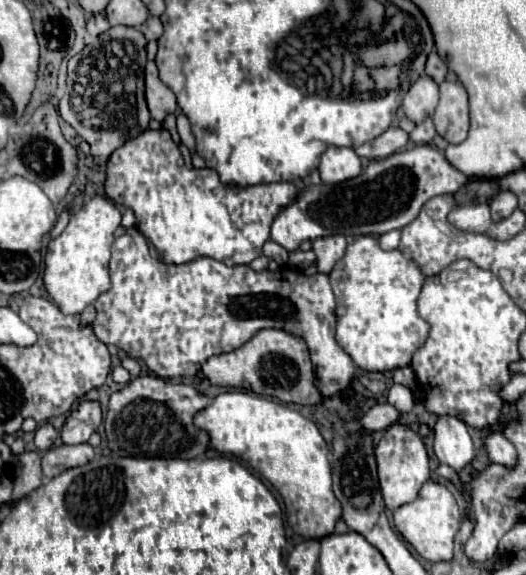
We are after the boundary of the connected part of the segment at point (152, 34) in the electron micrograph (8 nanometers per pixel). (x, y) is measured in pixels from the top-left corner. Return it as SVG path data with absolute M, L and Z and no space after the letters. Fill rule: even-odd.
M149 16L147 22L139 28L147 40L159 40L161 34L163 34L163 24L161 24L161 18L157 16Z

